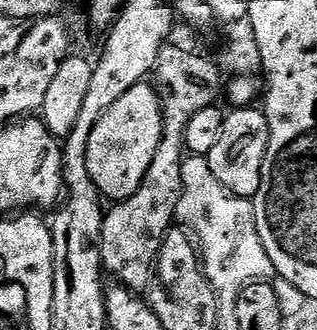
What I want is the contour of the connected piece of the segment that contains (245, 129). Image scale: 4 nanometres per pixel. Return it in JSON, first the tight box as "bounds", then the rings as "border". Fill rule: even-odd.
{"bounds":[205,106,270,199],"border":[[[257,106],[233,108],[224,121],[224,129],[220,133],[220,141],[212,145],[210,154],[205,156],[212,169],[212,177],[224,185],[236,197],[241,199],[254,199],[263,190],[262,174],[264,161],[268,157],[270,144],[270,126],[265,110]]]}

